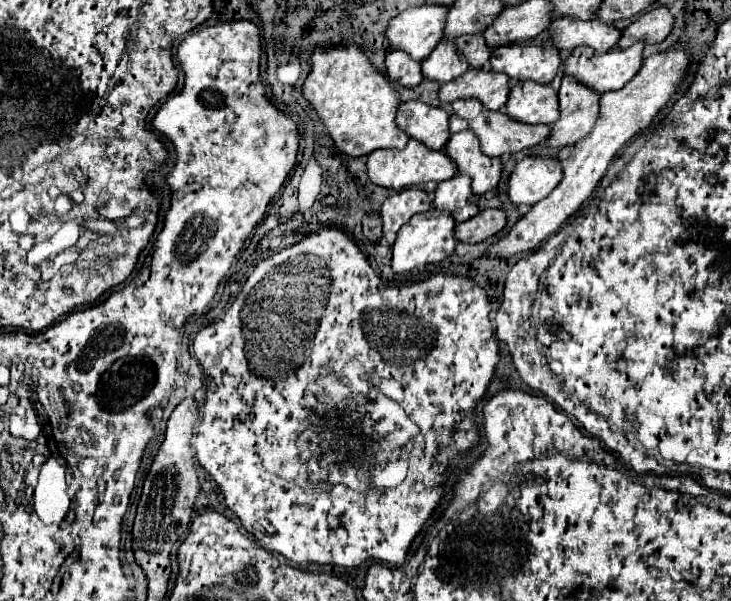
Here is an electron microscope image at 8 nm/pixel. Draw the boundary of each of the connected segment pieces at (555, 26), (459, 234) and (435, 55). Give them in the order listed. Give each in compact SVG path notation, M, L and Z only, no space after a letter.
M557 17L549 25L551 41L557 49L575 49L581 45L589 45L595 49L595 55L607 53L619 41L619 31L613 25L599 23L599 19L591 21L575 21L571 17Z
M485 209L479 215L455 225L455 239L461 243L481 243L505 225L505 213L501 209Z
M443 39L425 61L421 61L423 77L439 81L441 85L461 77L467 71L467 67L469 67L467 59L463 59L463 55L459 55L455 43L447 41L447 39Z

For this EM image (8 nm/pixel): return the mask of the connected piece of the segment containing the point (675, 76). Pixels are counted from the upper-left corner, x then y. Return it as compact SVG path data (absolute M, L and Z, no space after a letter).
M683 49L661 51L661 53L645 59L641 69L637 71L637 75L625 87L621 87L619 91L603 93L601 101L599 101L601 103L599 119L597 119L593 131L585 139L575 143L571 153L565 159L561 159L561 167L563 167L561 183L545 199L541 199L525 215L521 215L517 219L517 223L509 229L509 233L505 233L497 241L493 241L487 247L485 257L495 259L495 257L511 257L511 255L529 255L547 237L555 235L561 229L561 225L583 205L583 201L591 197L593 189L603 179L603 175L609 167L609 161L615 157L615 153L635 133L645 129L653 121L653 117L659 113L659 109L671 99L671 95L675 93L677 85L681 83L683 75L687 71L687 63L689 63L689 55Z

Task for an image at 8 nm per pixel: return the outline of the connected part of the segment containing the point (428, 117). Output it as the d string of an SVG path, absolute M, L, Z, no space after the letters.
M421 101L401 103L395 123L401 127L401 131L431 151L441 151L449 139L447 113L441 107L431 107Z

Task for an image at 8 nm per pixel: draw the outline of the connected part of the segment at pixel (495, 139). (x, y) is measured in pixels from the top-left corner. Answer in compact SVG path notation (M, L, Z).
M459 99L453 103L453 109L469 123L469 129L477 135L477 139L481 139L481 151L489 157L501 157L505 153L519 153L523 149L531 149L545 141L551 131L549 125L527 125L511 119L501 111L489 111L477 99Z

